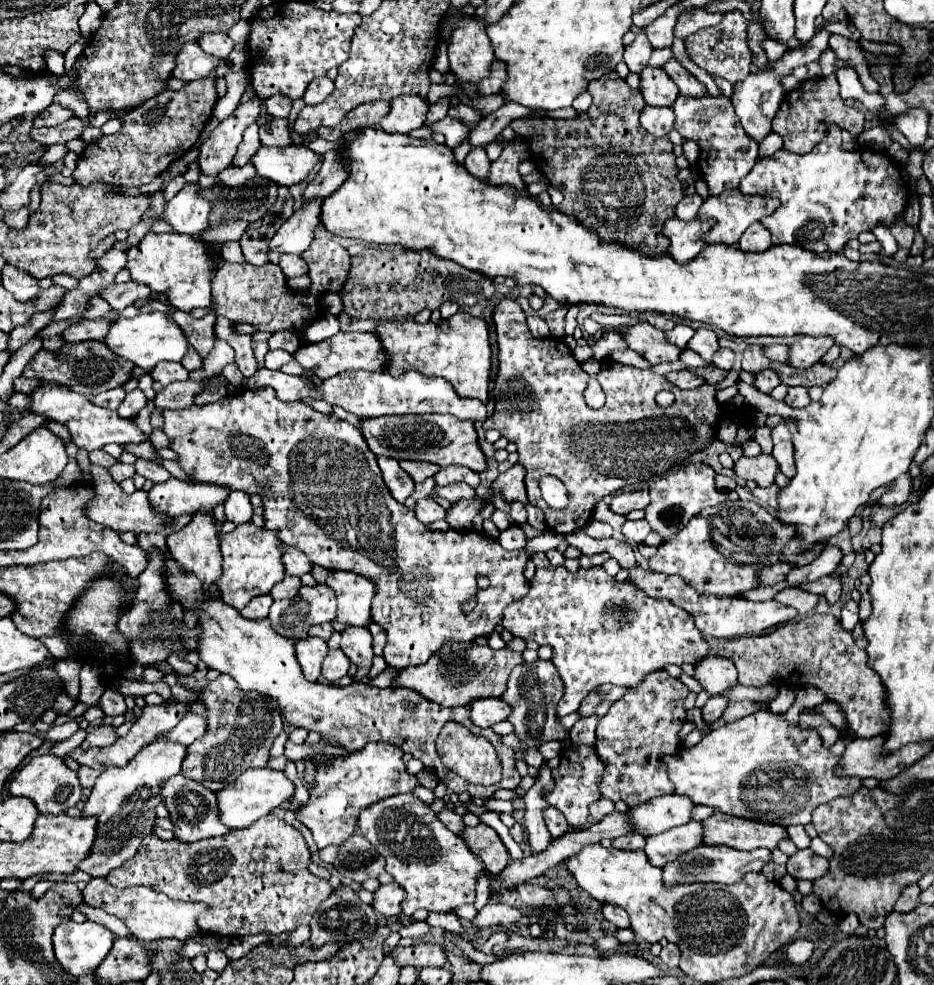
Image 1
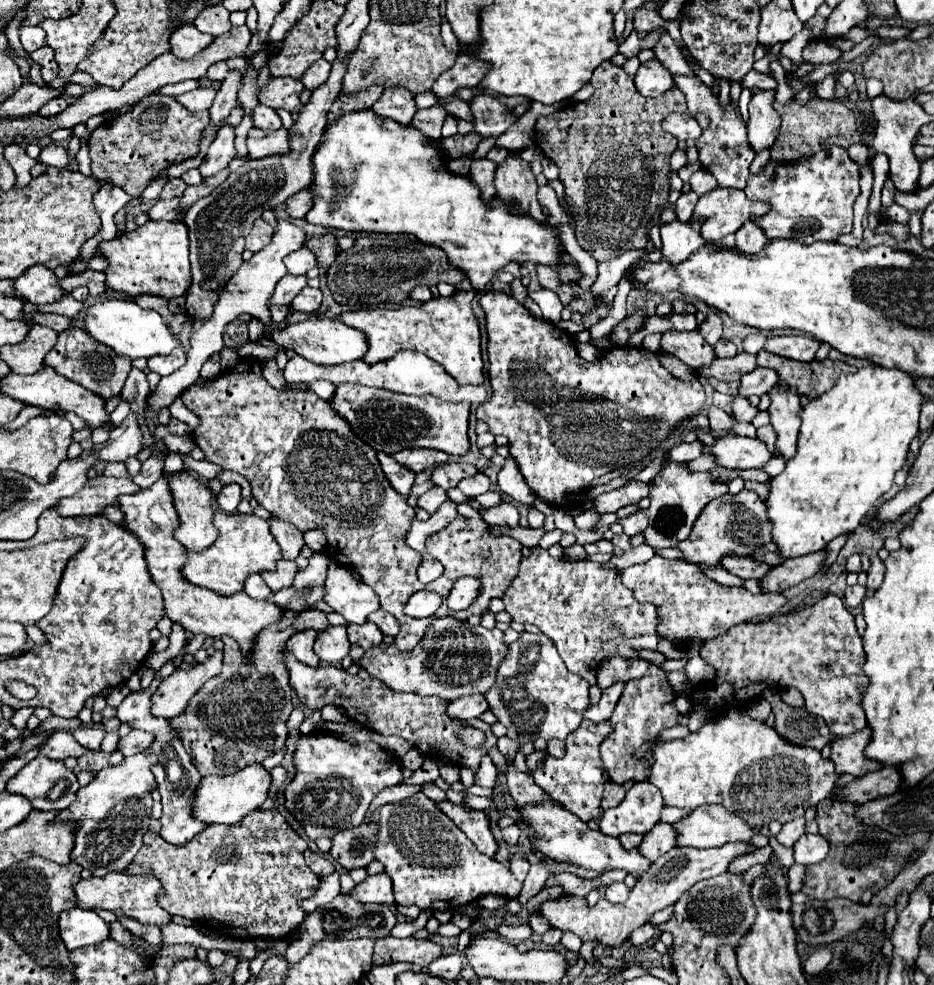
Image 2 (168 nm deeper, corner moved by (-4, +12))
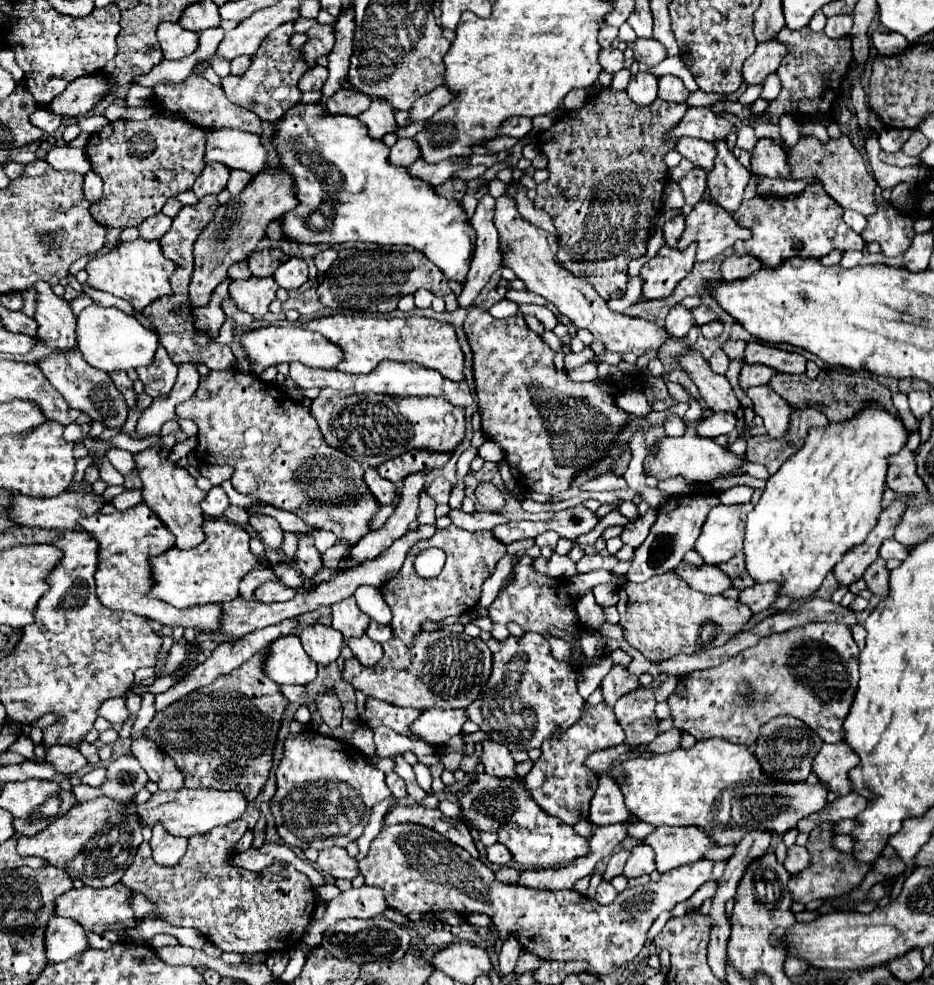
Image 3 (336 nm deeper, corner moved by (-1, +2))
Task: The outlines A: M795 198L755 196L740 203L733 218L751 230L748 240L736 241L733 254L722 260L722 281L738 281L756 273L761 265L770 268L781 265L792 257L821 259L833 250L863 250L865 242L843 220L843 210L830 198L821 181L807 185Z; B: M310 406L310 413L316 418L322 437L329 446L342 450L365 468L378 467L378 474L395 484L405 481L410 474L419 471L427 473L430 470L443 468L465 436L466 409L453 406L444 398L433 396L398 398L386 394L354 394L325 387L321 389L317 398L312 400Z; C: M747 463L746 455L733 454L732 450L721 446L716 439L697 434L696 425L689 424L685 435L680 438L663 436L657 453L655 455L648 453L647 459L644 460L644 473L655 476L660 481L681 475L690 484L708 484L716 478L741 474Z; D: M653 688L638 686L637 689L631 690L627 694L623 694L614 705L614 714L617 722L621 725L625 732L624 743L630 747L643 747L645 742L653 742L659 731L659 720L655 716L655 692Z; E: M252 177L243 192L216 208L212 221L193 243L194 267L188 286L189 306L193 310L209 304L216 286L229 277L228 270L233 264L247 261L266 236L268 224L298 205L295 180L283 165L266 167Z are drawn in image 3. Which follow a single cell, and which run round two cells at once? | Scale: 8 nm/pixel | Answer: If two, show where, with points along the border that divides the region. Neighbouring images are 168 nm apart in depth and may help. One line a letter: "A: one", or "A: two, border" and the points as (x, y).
A: two, border (734, 252), (740, 254), (751, 253), (762, 264)
B: two, border (451, 453), (428, 449), (409, 449), (377, 466)
C: one
D: one
E: one

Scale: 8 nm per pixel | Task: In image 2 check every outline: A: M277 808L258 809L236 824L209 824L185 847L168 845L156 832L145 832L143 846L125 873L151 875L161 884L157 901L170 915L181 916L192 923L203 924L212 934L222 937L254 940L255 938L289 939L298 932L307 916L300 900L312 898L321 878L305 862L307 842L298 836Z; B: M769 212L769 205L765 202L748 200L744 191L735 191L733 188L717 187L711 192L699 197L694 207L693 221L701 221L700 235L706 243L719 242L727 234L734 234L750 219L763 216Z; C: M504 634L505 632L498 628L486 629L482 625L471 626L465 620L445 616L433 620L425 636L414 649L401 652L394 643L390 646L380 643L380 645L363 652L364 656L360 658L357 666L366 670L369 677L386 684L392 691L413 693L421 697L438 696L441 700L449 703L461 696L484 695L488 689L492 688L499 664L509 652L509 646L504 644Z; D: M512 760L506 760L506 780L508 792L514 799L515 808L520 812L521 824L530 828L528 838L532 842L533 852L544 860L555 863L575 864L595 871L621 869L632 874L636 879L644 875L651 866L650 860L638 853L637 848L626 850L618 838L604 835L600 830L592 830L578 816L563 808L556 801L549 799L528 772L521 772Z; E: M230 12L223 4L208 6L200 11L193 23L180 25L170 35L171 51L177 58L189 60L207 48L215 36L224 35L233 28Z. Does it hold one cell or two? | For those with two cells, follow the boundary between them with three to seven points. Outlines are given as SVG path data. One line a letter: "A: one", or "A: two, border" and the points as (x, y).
A: one
B: one
C: one
D: two, border (549, 799), (532, 802), (516, 805)
E: two, border (192, 23), (202, 31), (212, 37)

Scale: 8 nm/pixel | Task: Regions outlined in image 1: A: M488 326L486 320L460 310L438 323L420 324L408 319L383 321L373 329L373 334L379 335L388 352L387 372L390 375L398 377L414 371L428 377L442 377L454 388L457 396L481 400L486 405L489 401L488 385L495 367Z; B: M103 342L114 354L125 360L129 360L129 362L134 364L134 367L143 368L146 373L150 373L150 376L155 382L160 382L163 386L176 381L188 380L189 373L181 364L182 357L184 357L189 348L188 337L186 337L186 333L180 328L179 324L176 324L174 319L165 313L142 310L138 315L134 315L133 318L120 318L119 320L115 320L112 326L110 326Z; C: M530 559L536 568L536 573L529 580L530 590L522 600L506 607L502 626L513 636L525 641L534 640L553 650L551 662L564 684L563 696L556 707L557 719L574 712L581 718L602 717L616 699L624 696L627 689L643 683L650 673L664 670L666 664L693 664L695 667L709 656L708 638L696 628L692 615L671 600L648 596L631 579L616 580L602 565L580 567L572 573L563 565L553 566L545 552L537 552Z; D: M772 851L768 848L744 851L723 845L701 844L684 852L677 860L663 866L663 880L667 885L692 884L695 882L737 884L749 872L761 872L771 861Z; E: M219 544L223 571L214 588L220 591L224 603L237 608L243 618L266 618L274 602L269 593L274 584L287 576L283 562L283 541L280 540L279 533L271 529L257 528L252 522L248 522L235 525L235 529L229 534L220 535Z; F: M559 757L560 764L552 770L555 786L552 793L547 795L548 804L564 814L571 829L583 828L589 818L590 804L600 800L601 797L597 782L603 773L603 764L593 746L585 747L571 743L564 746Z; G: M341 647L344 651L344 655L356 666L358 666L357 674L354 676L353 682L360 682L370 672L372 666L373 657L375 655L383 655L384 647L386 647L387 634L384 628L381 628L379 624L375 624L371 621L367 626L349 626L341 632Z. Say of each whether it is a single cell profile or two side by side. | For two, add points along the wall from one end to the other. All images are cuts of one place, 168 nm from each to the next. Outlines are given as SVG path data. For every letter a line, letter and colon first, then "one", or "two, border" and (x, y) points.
A: one
B: two, border (180, 362), (161, 360), (150, 372)
C: two, border (626, 689), (614, 683), (602, 684), (592, 689), (581, 700), (575, 711)
D: one
E: two, border (268, 594), (263, 593), (252, 598), (239, 610)
F: one
G: two, border (367, 626), (372, 637), (374, 655)

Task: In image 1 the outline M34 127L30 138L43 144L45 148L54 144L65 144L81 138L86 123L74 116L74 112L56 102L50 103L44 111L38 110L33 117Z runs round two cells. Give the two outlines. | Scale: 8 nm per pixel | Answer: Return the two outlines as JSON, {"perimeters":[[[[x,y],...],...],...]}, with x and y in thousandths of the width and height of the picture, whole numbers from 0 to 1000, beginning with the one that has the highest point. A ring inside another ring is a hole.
{"perimeters":[[[[56,104],[51,109],[48,109],[47,113],[41,112],[40,117],[35,119],[35,126],[36,129],[62,128],[75,123],[78,118],[79,114],[77,112]]],[[[78,118],[78,121],[62,128],[35,129],[32,140],[42,144],[42,146],[46,146],[48,150],[58,146],[71,147],[71,145],[81,140],[87,140],[86,138],[92,127],[89,122]]]]}

